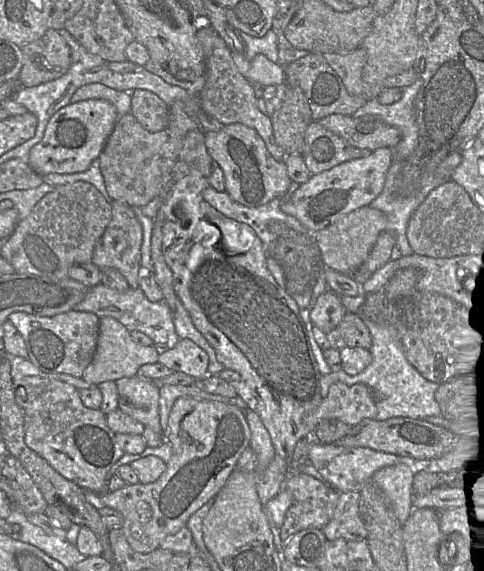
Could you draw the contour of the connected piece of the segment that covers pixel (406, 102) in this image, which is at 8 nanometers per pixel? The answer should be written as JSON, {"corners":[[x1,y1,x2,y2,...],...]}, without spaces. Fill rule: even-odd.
{"corners":[[417,79,412,85,403,89,402,97,397,102,383,105,374,98,352,114,355,118,364,115,378,116,399,130,401,140,392,148,393,160,405,161,418,146,419,128,415,118,414,103,422,86,423,81]]}

